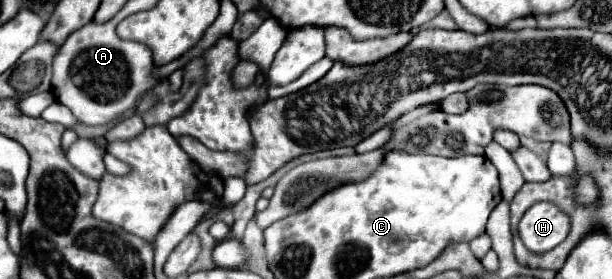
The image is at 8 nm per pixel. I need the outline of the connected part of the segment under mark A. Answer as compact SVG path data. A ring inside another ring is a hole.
M111 20L109 22L89 22L83 28L79 28L77 32L73 32L65 44L59 48L57 56L55 56L55 64L53 64L53 94L55 98L67 106L73 116L83 122L83 124L107 124L109 120L117 118L119 114L123 114L125 110L133 108L139 100L139 96L153 88L157 84L155 78L151 78L151 70L153 70L153 56L151 50L141 44L141 42L123 42L117 34L115 34L115 26Z

